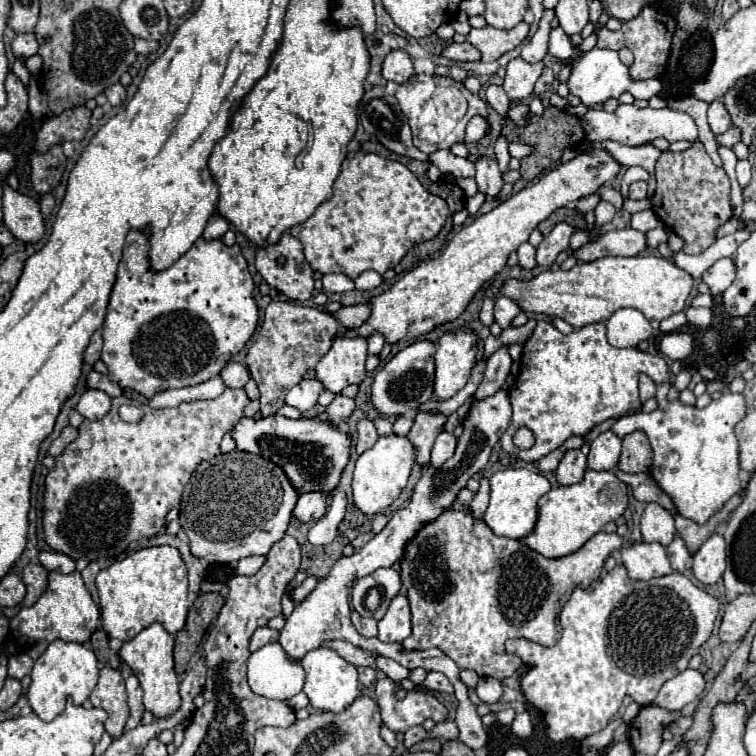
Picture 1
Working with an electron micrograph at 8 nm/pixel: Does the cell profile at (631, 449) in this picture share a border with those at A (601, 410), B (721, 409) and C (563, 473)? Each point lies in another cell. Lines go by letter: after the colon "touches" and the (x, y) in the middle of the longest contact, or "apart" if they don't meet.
A: apart
B: touches (649, 443)
C: apart

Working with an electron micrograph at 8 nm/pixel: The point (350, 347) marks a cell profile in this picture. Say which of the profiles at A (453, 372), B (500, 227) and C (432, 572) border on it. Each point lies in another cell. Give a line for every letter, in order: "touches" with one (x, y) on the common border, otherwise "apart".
A: apart
B: touches (352, 336)
C: apart

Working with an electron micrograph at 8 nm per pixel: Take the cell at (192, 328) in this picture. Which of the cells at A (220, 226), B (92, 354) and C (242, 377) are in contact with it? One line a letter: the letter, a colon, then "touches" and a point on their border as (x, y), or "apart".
A: touches (210, 239)
B: touches (102, 343)
C: touches (223, 366)

